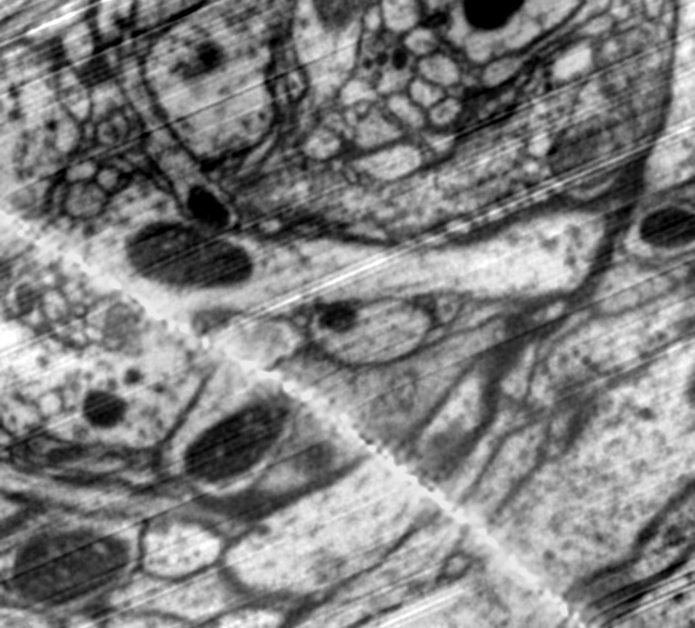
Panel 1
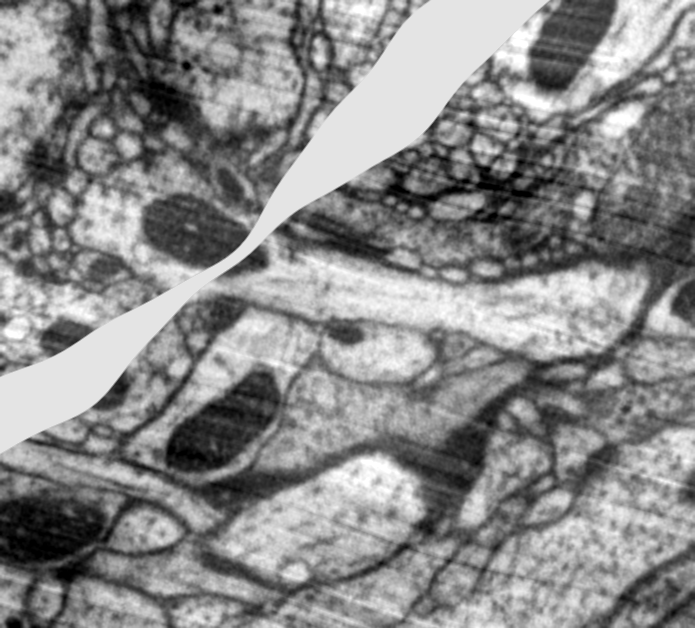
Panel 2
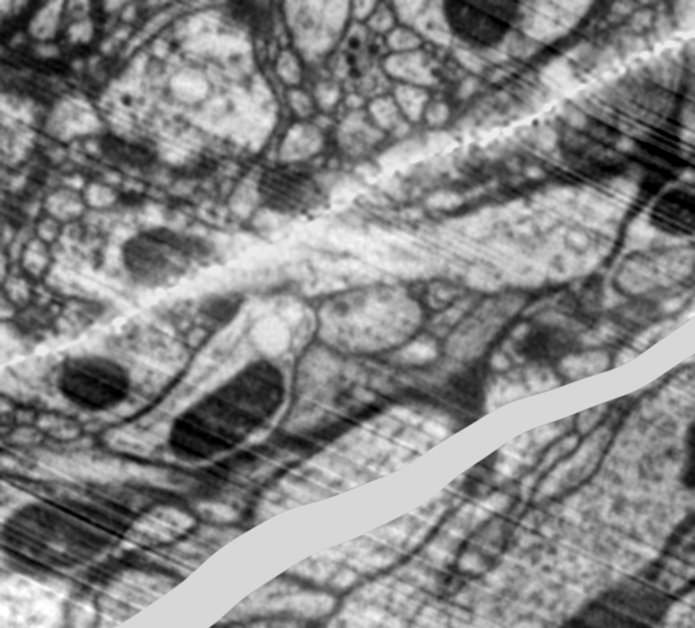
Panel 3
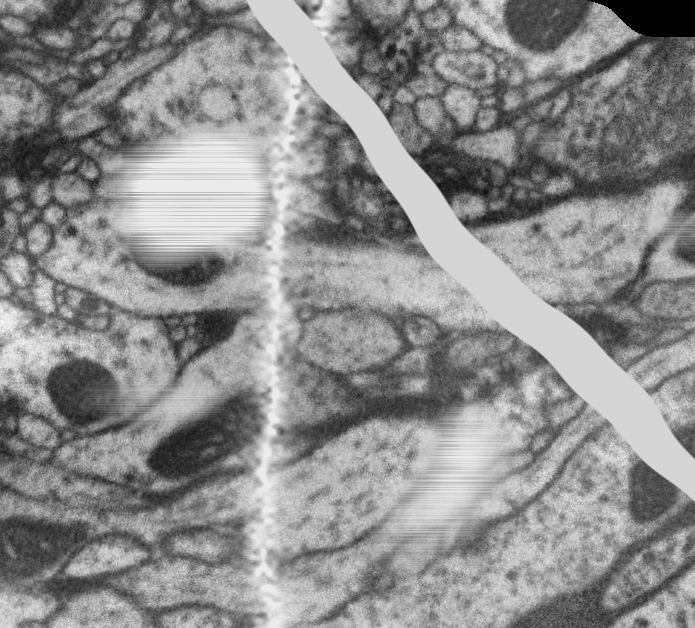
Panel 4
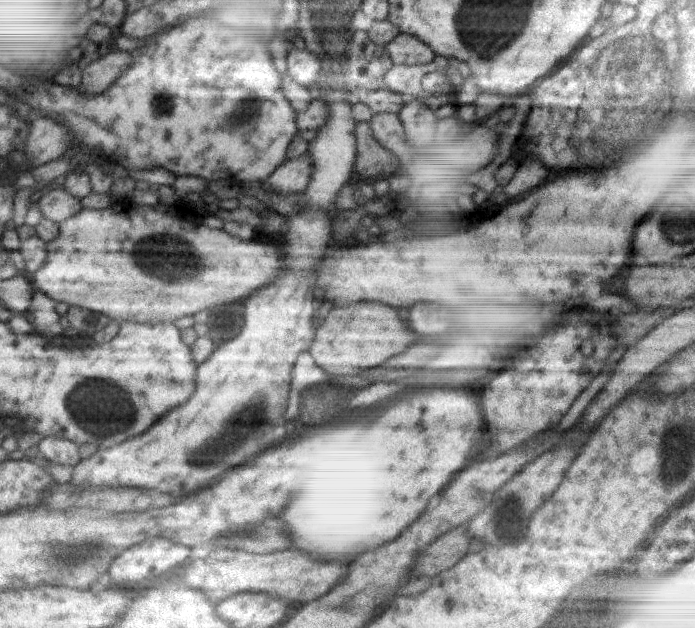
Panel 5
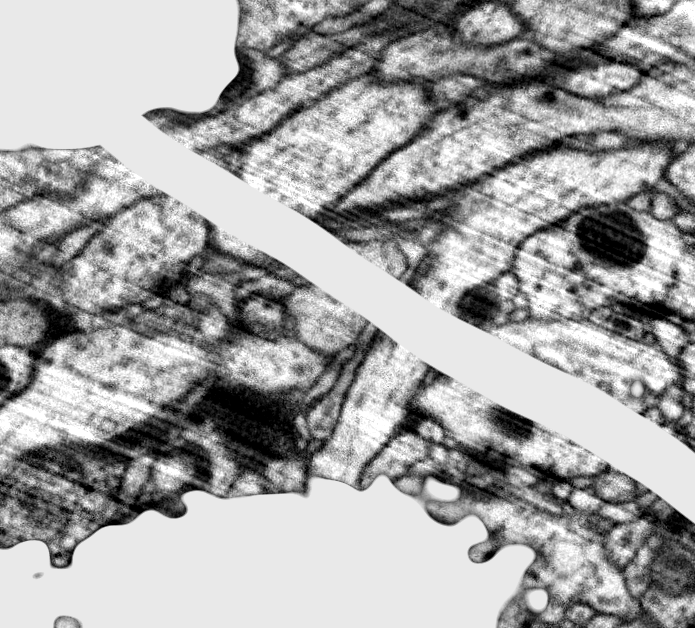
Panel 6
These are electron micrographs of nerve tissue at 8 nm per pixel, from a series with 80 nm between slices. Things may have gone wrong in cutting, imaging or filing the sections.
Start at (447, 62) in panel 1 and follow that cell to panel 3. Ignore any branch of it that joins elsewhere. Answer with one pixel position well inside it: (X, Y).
(418, 68)

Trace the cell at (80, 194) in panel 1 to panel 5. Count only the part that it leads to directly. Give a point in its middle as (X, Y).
(58, 205)

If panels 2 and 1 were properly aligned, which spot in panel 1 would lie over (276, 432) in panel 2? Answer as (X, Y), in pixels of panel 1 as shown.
(295, 437)

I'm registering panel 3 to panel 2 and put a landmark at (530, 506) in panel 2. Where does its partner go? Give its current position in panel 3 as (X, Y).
(555, 467)

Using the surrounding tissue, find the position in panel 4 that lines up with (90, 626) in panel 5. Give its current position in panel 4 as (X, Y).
(32, 621)

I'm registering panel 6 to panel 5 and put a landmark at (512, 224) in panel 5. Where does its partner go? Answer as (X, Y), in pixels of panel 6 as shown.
(159, 396)

